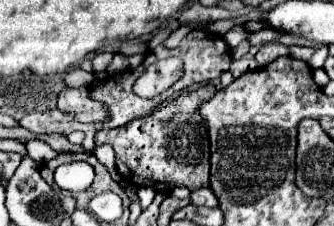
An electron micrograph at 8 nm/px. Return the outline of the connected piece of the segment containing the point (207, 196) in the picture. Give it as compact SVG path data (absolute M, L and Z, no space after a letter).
M207 187L207 189L197 189L191 193L191 203L193 205L203 205L203 207L217 207L219 201L215 197L215 193Z

